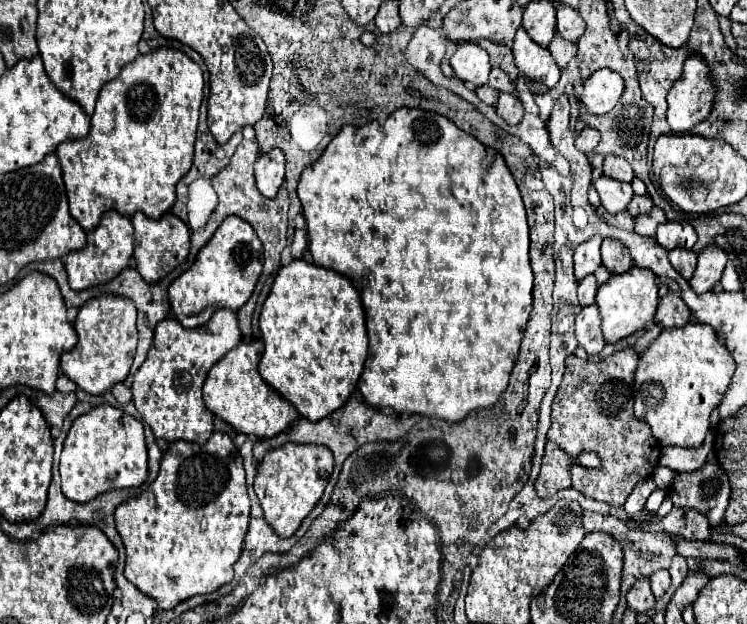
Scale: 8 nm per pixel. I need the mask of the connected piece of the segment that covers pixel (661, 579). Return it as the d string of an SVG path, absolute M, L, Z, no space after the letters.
M666 569L664 571L654 571L650 575L650 585L652 585L654 597L662 597L664 591L670 587L670 573Z

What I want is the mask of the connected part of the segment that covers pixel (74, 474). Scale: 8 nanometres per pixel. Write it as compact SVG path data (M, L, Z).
M112 405L92 407L74 419L60 455L62 493L76 503L90 501L104 491L140 487L148 479L148 453L142 423Z

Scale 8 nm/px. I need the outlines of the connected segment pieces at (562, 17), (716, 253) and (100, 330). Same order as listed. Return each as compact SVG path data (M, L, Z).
M558 5L556 9L558 13L558 35L566 41L578 41L578 37L582 37L584 33L584 19L580 17L580 13L576 9L572 9L570 5Z
M708 245L698 253L698 267L690 285L696 293L706 293L716 287L722 277L722 271L728 263L728 255L718 245Z
M102 295L86 301L74 321L78 333L78 345L64 353L60 359L62 373L72 379L82 391L90 395L102 395L116 383L124 381L132 357L136 353L136 309L134 303L126 297Z

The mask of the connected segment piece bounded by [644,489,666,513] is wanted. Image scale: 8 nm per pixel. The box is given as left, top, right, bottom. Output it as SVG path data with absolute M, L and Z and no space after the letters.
M656 489L650 497L648 497L648 501L646 501L646 511L650 513L650 511L656 511L660 505L662 505L662 501L666 499L666 491L664 489Z

